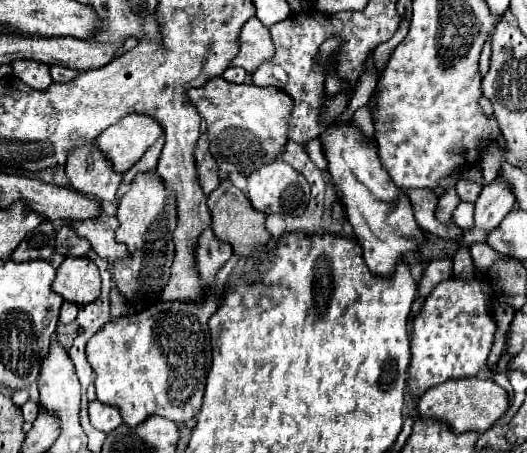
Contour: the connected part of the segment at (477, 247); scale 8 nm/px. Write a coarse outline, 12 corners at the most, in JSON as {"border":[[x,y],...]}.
{"border":[[487,243],[470,247],[473,264],[486,271],[500,259],[509,259],[495,252]]}

